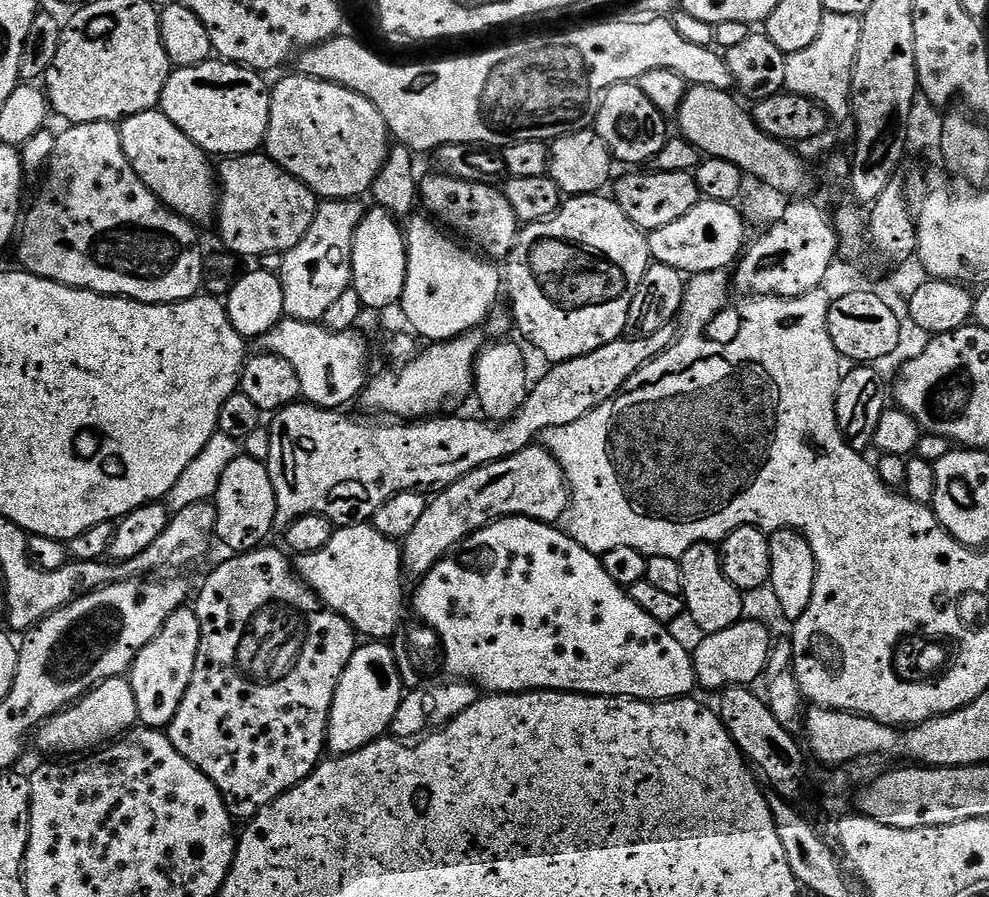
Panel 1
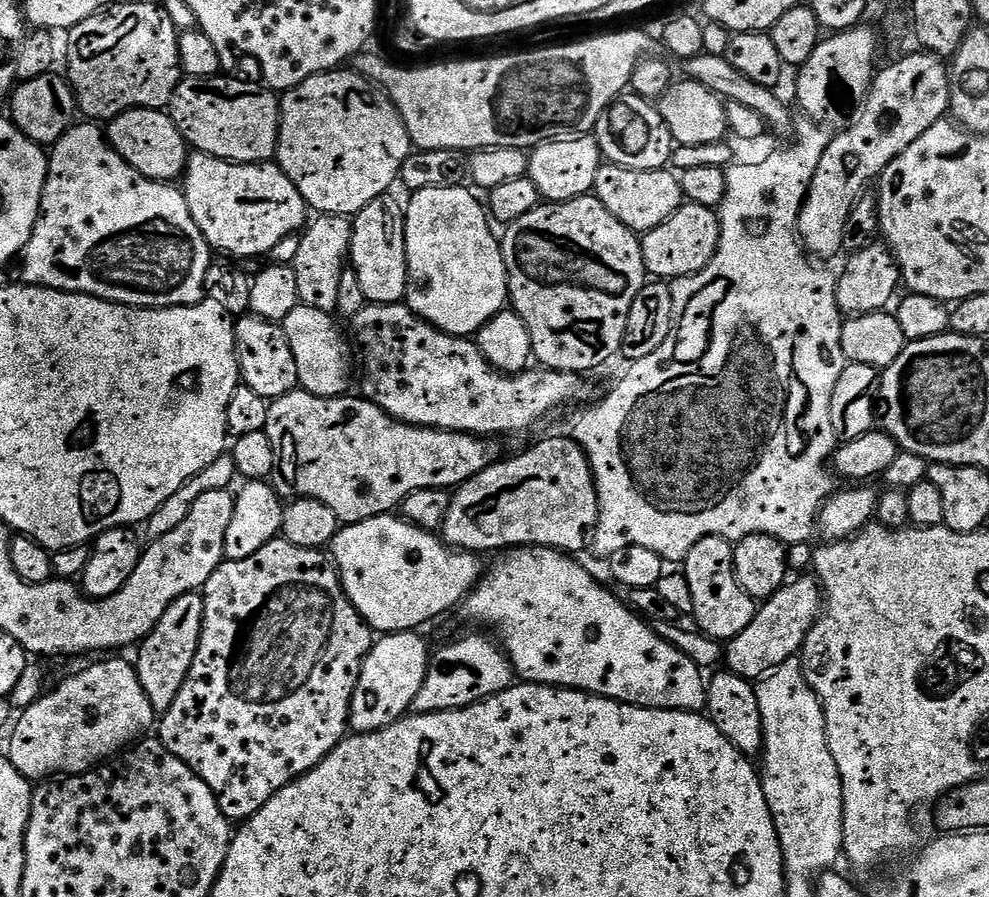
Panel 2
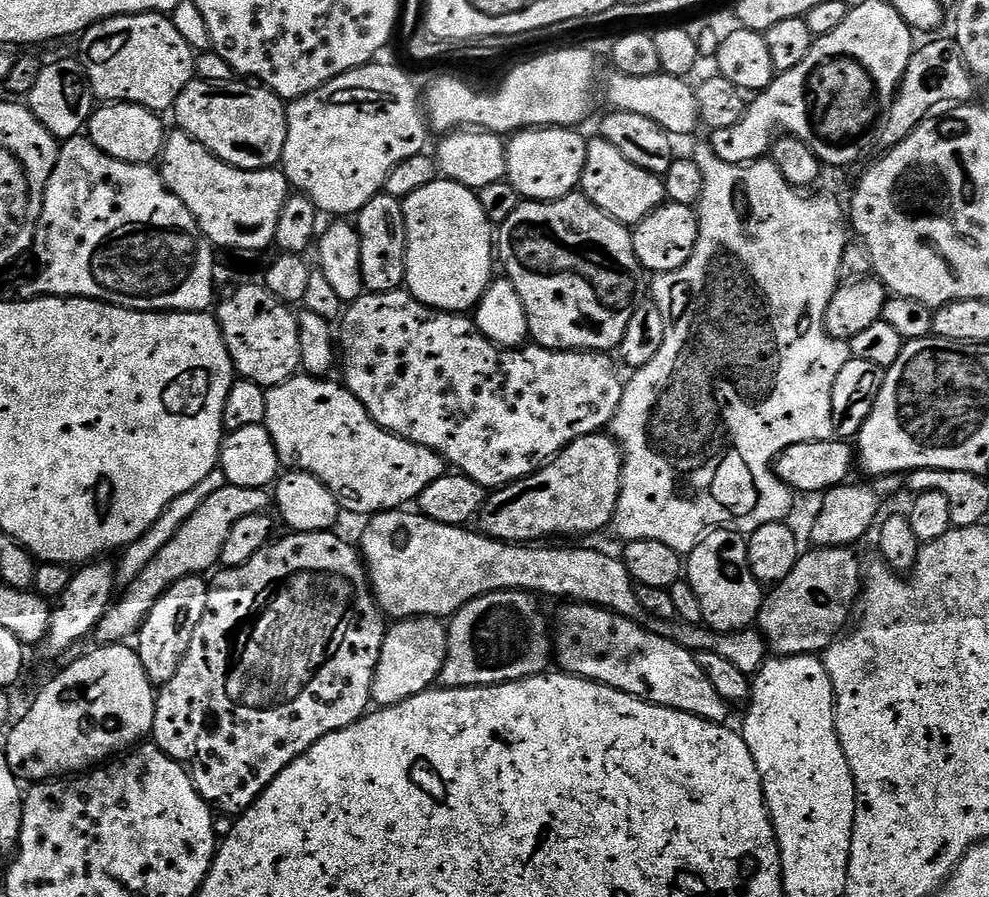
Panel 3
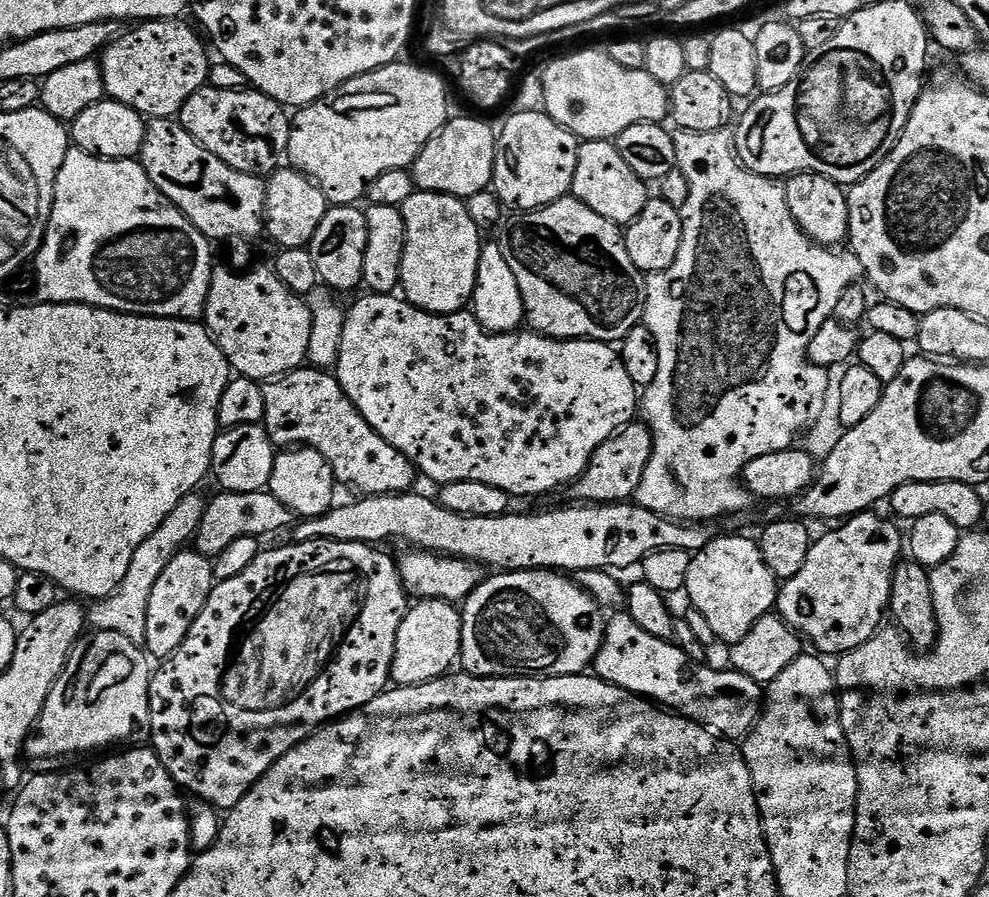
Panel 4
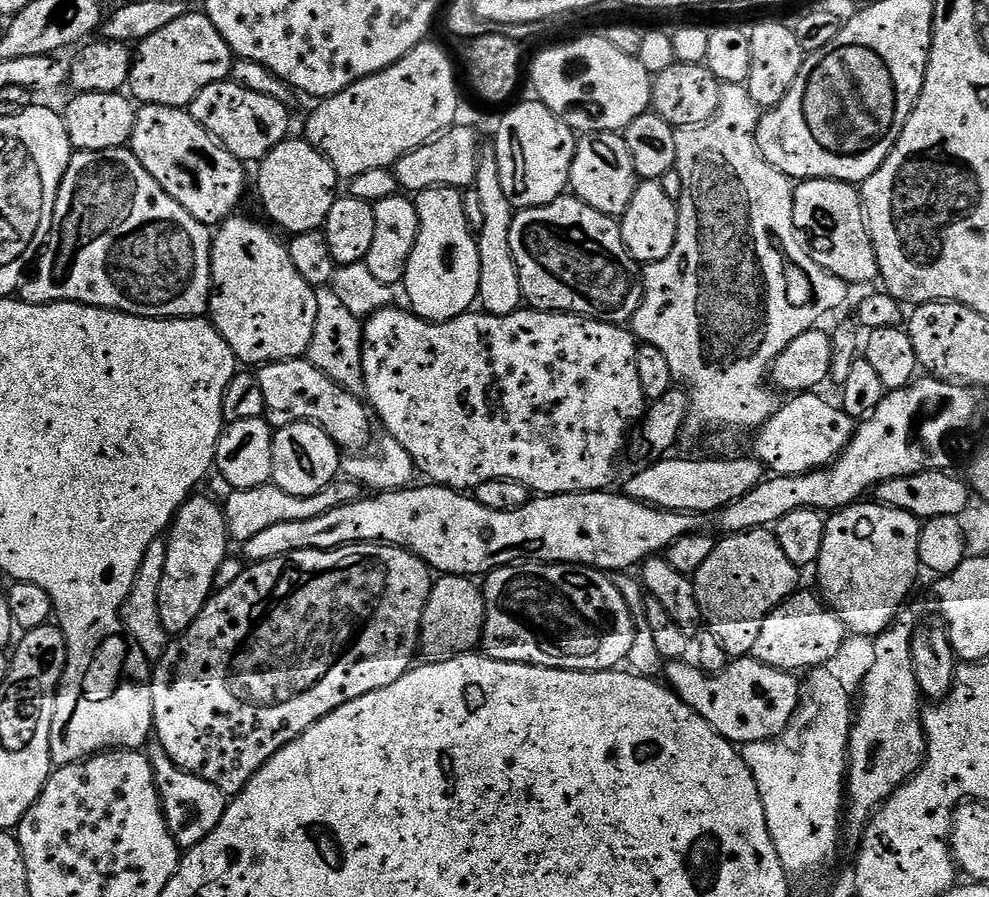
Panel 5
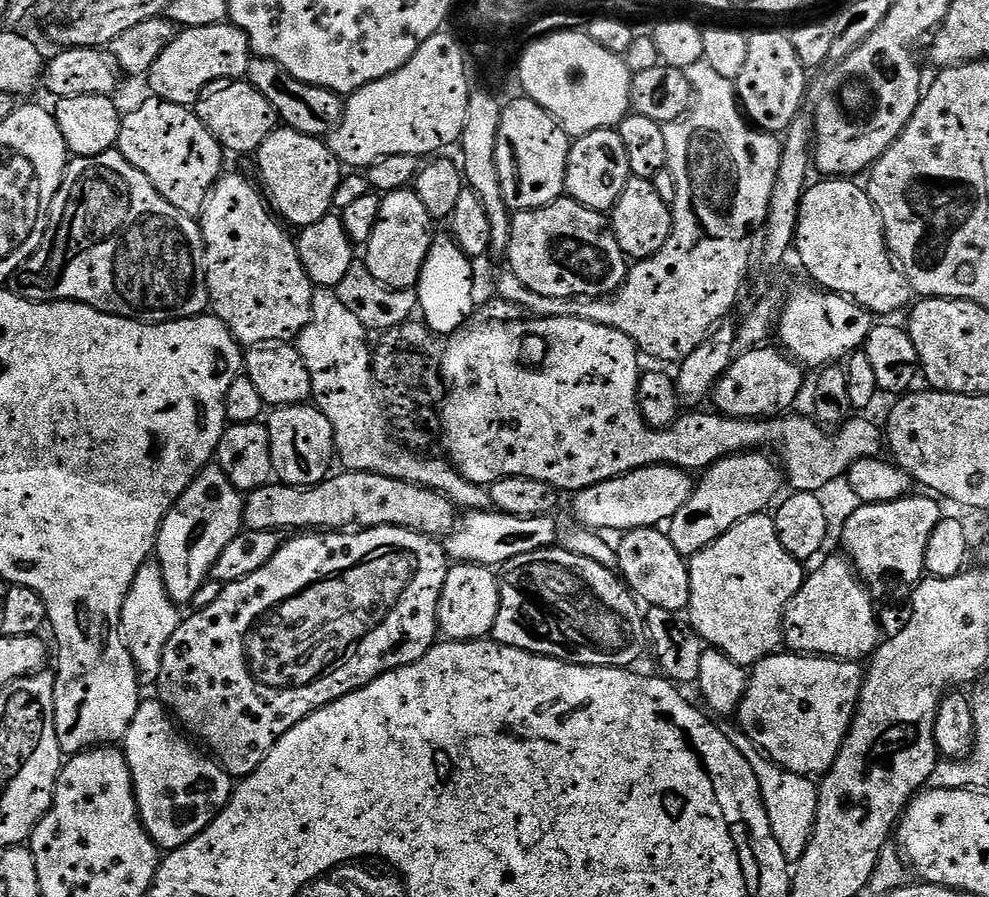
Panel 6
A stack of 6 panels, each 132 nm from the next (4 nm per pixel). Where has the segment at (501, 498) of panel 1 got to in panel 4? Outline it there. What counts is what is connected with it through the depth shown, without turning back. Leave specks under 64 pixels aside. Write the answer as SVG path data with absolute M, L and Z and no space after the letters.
M644 422L626 424L596 451L588 471L576 481L574 491L581 496L581 501L595 505L631 501L646 474L646 466L651 457L652 429Z

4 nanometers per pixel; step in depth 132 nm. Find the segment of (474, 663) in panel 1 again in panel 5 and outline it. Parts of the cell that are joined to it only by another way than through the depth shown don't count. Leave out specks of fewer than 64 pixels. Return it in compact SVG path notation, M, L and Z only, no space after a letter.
M751 655L733 659L715 674L696 666L691 668L688 662L672 662L667 667L667 683L680 701L694 709L717 734L737 746L775 740L793 723L802 704L802 684L793 673L771 668Z

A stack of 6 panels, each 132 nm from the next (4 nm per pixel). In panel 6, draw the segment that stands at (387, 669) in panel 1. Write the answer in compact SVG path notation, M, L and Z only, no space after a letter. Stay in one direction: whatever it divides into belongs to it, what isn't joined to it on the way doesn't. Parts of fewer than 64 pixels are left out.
M453 563L446 574L446 586L442 586L442 598L438 602L438 632L445 641L482 640L491 633L500 609L500 582L497 573L482 564Z

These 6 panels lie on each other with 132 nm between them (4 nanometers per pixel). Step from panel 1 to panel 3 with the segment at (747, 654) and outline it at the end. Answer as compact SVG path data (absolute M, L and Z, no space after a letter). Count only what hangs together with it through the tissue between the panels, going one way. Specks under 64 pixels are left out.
M813 547L811 551L805 551L787 578L767 593L761 607L758 628L776 656L823 653L841 635L840 628L849 627L852 607L861 599L862 564L860 568L851 547Z

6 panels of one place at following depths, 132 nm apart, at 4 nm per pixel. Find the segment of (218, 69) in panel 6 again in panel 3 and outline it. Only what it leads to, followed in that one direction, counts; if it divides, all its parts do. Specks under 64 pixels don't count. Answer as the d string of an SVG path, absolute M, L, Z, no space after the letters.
M158 12L111 16L85 28L79 40L78 59L88 75L93 97L100 102L137 104L164 114L196 76L197 53L178 34L178 26L174 26L172 19Z

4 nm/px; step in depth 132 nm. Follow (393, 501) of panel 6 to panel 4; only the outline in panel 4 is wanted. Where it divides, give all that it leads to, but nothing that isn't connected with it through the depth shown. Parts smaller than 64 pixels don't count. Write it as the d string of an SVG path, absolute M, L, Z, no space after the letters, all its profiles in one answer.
M267 490L262 492L221 491L219 495L216 497L213 495L209 499L208 509L202 518L202 526L196 532L194 544L203 556L209 558L221 556L226 546L244 540L247 536L265 538L264 536L270 535L271 532L280 532L293 523L294 513L286 506L282 506L282 502L278 502L278 498L274 498Z

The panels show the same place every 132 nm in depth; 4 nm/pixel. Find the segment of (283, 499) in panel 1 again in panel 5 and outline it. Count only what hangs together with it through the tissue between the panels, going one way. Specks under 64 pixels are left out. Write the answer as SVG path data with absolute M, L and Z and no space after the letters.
M301 358L265 364L256 372L256 377L262 386L262 398L266 398L263 419L273 429L285 428L299 420L308 420L326 430L329 438L345 453L356 454L367 449L364 447L372 436L373 424L369 409L362 403L359 395L338 386L326 374L316 369L311 360Z

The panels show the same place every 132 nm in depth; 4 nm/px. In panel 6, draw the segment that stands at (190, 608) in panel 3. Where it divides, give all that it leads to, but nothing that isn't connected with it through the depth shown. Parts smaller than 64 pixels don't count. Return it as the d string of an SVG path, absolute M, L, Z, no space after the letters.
M218 466L204 468L193 480L190 486L178 498L178 502L166 514L156 539L155 559L162 570L162 578L166 582L168 597L177 604L185 606L204 588L204 583L209 583L214 562L218 562L218 554L226 550L229 542L244 528L244 501L245 497L226 478L224 471Z

